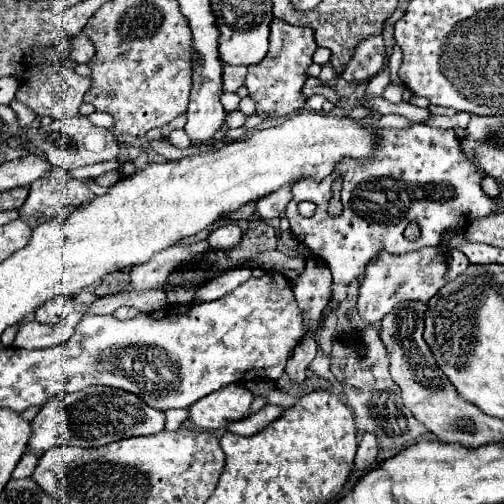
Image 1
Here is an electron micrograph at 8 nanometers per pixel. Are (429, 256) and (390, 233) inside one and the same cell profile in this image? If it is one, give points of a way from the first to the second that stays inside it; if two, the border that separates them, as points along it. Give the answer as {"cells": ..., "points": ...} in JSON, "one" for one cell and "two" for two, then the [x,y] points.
{"cells":"two","points":[[361,278],[365,273],[367,264],[380,251],[387,251],[391,254],[404,254],[412,252],[414,249],[424,248],[425,246],[442,247]]}

